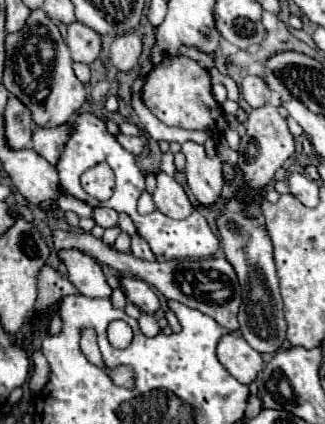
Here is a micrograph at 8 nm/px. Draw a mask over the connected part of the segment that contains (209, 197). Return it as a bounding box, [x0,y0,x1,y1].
[181,136,238,206]

